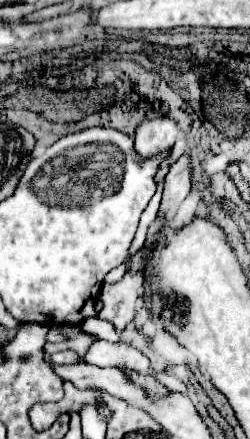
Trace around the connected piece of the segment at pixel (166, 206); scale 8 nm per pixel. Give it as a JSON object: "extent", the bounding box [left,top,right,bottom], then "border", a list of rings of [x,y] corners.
{"extent":[146,154,192,242],"border":[[[184,154],[172,164],[172,168],[166,176],[166,186],[164,186],[160,212],[158,212],[158,218],[152,222],[152,226],[148,230],[146,242],[152,242],[154,234],[164,224],[164,218],[172,218],[176,214],[180,202],[190,194],[190,190],[192,190],[192,160],[190,160],[188,154]]]}

